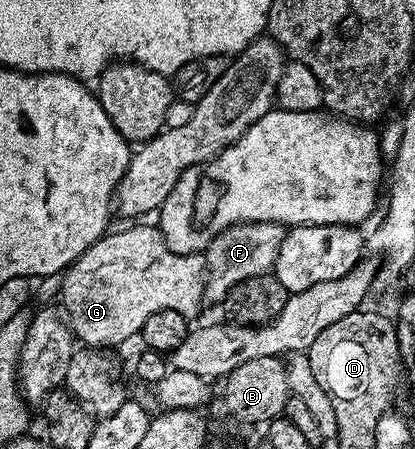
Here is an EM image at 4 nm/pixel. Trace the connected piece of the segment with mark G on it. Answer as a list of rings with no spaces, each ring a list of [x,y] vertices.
[[[128,224],[125,230],[113,229],[99,238],[77,262],[73,262],[63,271],[60,282],[60,302],[64,305],[63,313],[70,323],[70,329],[85,347],[116,346],[127,338],[139,335],[146,316],[154,312],[173,310],[182,312],[192,320],[200,310],[200,301],[206,298],[206,258],[203,253],[175,254],[155,225]]]

